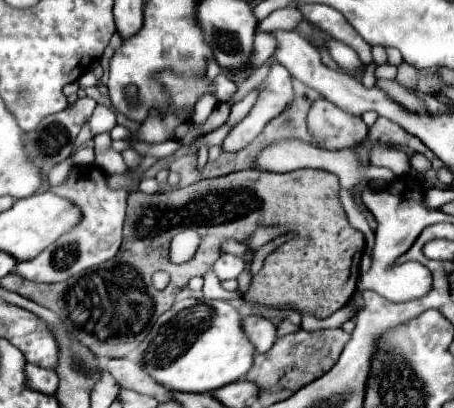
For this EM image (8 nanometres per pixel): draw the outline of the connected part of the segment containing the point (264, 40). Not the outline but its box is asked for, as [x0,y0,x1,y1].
[249,33,275,67]

